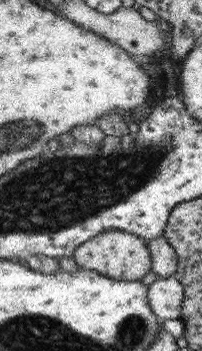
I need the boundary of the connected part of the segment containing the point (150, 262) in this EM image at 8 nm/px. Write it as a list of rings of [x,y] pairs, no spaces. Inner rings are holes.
[[[119,229],[107,231],[78,248],[75,260],[81,267],[99,271],[119,280],[143,280],[154,271],[154,256],[150,243],[139,234]]]

